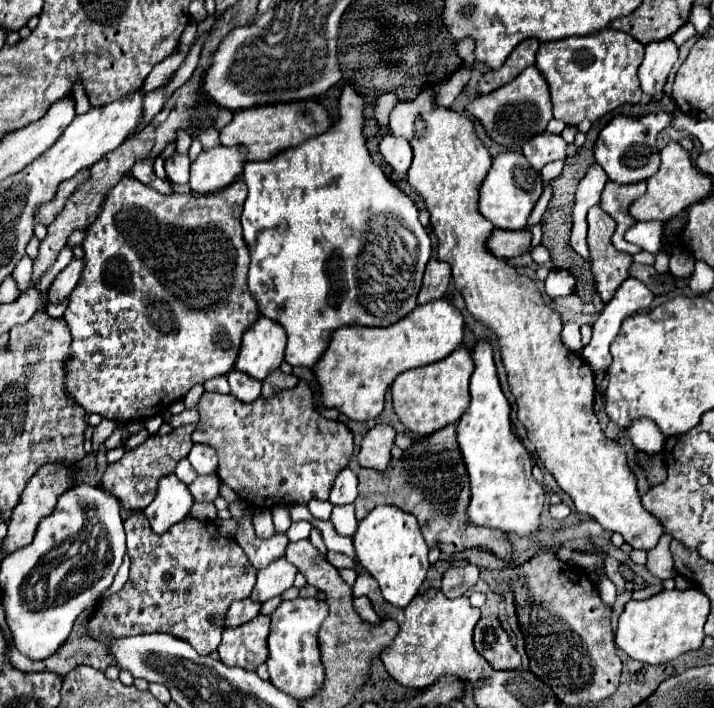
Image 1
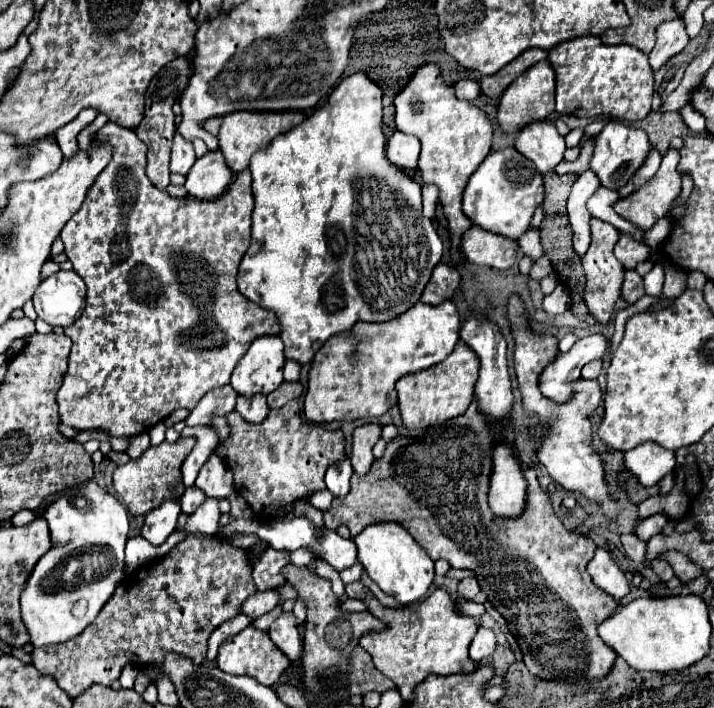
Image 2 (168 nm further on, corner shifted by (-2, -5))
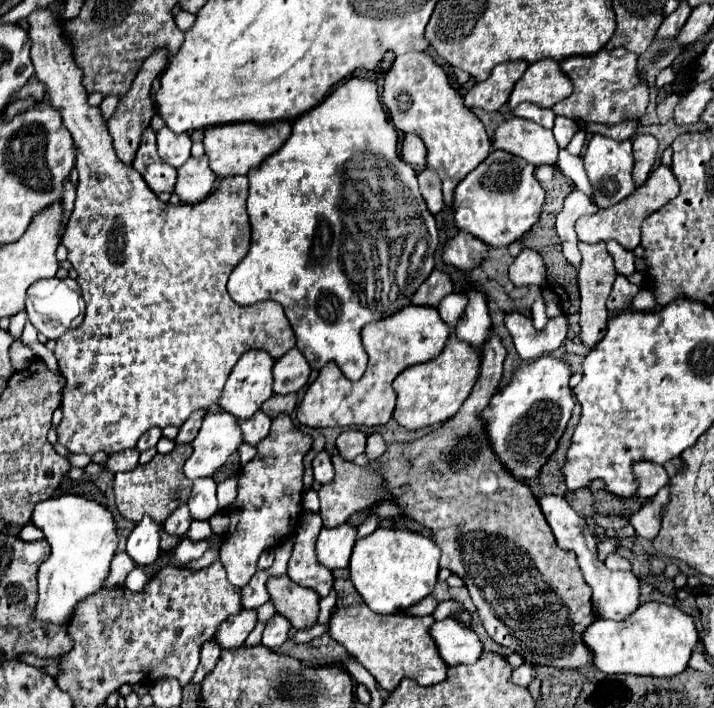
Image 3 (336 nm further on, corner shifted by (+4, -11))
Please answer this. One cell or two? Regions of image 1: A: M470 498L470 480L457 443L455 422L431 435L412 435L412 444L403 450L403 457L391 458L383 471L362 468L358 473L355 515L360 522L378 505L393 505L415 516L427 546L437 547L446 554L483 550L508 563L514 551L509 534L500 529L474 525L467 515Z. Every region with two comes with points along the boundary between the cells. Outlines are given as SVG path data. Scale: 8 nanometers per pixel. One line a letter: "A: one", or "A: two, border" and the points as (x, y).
A: one

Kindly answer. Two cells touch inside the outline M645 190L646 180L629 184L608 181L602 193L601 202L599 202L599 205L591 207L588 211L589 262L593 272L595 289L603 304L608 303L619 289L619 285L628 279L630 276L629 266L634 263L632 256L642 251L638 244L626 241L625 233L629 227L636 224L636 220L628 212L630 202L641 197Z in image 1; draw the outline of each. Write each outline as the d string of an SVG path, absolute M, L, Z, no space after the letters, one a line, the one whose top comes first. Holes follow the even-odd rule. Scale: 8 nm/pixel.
M646 180L637 181L636 183L619 184L608 181L605 184L599 206L609 214L617 223L616 231L612 237L612 244L622 253L635 256L642 249L638 244L626 241L625 233L629 227L636 224L636 220L629 215L628 209L630 202L638 199L645 193Z
M599 205L591 207L587 215L588 220L588 249L590 253L590 267L593 272L595 289L603 304L608 303L619 285L627 280L629 275L629 266L633 264L633 258L628 253L617 251L612 244L612 237L616 231L617 223L607 212Z

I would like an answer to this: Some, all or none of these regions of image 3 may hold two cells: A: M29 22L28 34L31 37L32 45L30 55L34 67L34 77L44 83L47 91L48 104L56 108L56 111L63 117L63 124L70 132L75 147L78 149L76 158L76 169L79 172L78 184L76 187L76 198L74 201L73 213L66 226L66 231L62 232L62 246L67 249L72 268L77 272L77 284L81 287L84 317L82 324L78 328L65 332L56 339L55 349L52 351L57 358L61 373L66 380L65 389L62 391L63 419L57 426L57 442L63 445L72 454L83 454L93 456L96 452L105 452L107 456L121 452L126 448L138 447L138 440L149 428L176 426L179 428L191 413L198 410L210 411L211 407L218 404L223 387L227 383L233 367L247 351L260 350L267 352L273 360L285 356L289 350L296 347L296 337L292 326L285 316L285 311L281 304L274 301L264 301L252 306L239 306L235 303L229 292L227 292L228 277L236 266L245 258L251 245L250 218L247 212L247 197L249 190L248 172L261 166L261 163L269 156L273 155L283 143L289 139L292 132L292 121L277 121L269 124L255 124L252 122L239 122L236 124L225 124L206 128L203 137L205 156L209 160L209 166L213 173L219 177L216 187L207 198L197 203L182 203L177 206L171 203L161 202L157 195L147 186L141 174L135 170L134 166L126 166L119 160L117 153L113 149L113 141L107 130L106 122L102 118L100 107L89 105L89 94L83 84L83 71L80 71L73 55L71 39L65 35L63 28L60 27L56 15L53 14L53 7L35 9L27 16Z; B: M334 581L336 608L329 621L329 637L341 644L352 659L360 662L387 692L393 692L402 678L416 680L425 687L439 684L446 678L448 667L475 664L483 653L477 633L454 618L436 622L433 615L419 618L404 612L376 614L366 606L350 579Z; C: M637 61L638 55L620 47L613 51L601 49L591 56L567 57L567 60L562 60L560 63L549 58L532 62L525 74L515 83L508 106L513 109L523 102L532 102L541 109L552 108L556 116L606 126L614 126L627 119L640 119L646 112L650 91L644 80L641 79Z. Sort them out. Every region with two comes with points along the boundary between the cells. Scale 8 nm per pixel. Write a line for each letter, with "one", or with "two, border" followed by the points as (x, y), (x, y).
A: two, border (247, 175), (227, 175), (220, 179)
B: two, border (435, 622), (428, 628), (428, 633), (441, 659), (448, 666)
C: two, border (560, 63), (559, 67), (570, 80), (573, 90), (553, 108)

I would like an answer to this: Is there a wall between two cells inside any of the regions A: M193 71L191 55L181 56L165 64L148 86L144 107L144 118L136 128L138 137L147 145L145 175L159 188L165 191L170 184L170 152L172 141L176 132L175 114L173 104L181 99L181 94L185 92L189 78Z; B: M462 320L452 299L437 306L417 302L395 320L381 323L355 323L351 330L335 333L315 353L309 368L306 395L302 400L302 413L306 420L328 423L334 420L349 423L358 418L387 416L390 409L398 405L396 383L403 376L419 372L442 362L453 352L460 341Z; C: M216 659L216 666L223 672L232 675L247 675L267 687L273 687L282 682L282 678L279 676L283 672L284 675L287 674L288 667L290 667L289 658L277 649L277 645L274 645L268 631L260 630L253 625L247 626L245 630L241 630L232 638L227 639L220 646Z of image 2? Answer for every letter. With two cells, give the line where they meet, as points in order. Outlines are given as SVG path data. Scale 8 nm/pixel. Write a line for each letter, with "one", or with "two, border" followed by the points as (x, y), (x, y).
A: one
B: one
C: one

